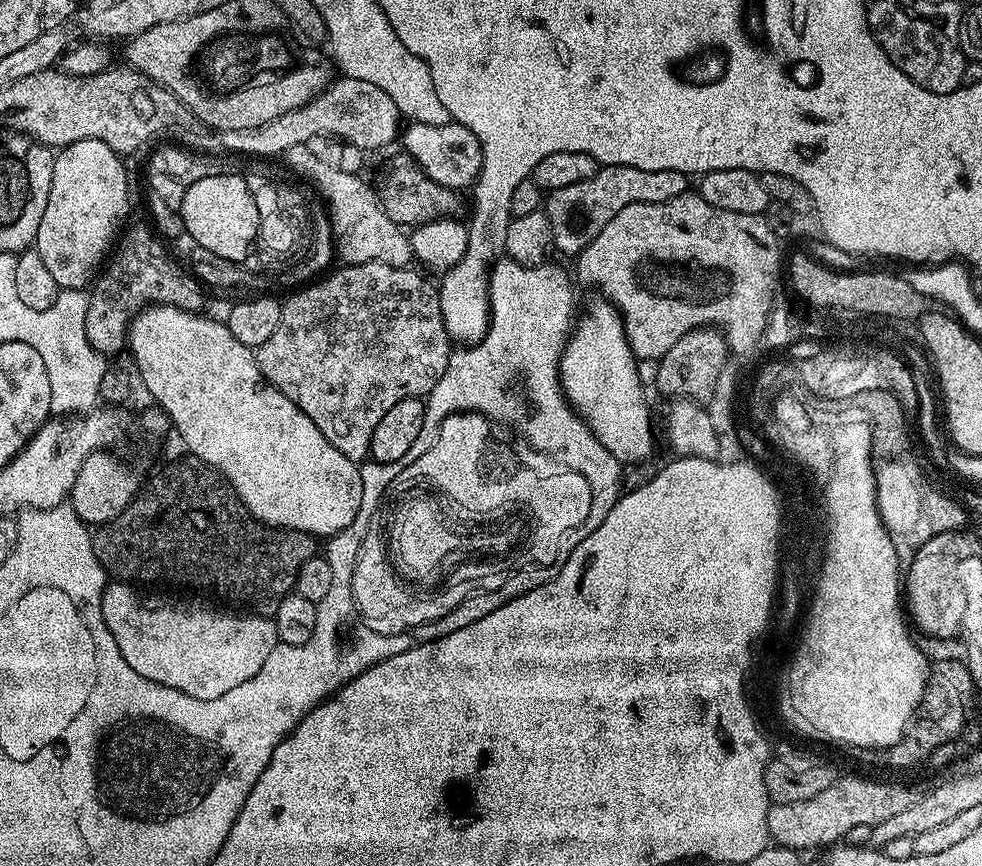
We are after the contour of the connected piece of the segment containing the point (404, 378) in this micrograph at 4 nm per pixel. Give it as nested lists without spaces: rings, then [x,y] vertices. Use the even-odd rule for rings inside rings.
[[[382,262],[340,266],[340,269],[333,276],[330,276],[331,274],[325,275],[323,278],[293,291],[291,293],[293,296],[288,301],[286,299],[283,301],[280,321],[278,327],[274,329],[274,334],[270,334],[270,338],[266,338],[266,342],[262,342],[262,346],[255,349],[256,364],[260,367],[260,373],[279,392],[286,394],[286,398],[294,401],[312,419],[314,426],[318,426],[318,430],[322,430],[324,437],[335,448],[342,450],[342,454],[346,454],[346,458],[357,462],[363,461],[371,453],[374,426],[378,426],[378,422],[382,422],[382,414],[386,414],[386,410],[390,410],[390,406],[394,406],[394,402],[404,400],[407,396],[427,397],[427,392],[429,395],[435,389],[438,378],[442,378],[442,374],[448,365],[448,358],[454,351],[442,318],[442,306],[440,305],[440,293],[437,285],[435,283],[432,285],[426,277],[419,276],[418,273],[411,272],[412,270],[408,266],[395,268]]]

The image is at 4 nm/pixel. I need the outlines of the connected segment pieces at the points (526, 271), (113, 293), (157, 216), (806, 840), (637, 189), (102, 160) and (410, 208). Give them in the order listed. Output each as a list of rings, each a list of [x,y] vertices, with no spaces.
[[[507,258],[499,259],[492,265],[488,282],[490,316],[494,317],[494,334],[498,340],[502,334],[508,334],[508,348],[524,348],[528,352],[510,380],[532,398],[536,396],[538,413],[530,426],[531,437],[542,451],[549,452],[558,463],[564,464],[560,466],[569,472],[582,474],[586,482],[590,482],[590,514],[586,514],[586,522],[571,535],[571,539],[577,541],[594,534],[620,499],[622,465],[614,454],[610,454],[610,450],[606,450],[606,446],[602,446],[602,442],[598,442],[583,418],[565,400],[564,390],[560,387],[560,360],[554,350],[564,350],[562,342],[569,342],[578,304],[576,308],[575,298],[568,293],[573,284],[570,276],[568,281],[567,274],[552,263],[545,262],[531,268]]]
[[[136,224],[132,229],[130,228],[123,233],[106,267],[95,277],[90,288],[89,309],[85,322],[86,338],[90,346],[101,354],[120,351],[123,353],[128,339],[128,325],[132,323],[140,309],[149,307],[153,302],[172,304],[175,308],[189,310],[203,309],[204,296],[200,293],[201,281],[195,275],[187,276],[156,245],[151,227],[148,229],[144,224]]]
[[[160,148],[148,160],[148,186],[152,194],[150,210],[154,216],[155,229],[166,236],[176,238],[176,224],[181,218],[180,208],[182,198],[186,198],[186,190],[194,186],[202,178],[211,176],[231,176],[241,171],[240,164],[235,155],[225,155],[225,160],[220,156],[203,156],[200,152],[187,152],[184,148]]]
[[[841,775],[822,794],[806,798],[806,802],[772,804],[768,810],[769,837],[781,848],[820,848],[843,841],[848,830],[857,825],[875,826],[894,818],[906,810],[914,799],[913,793],[896,784],[879,784],[876,780],[863,780],[860,776]]]
[[[610,164],[601,167],[594,178],[586,178],[586,182],[574,182],[574,186],[562,186],[562,190],[547,193],[546,211],[555,251],[565,252],[569,258],[579,256],[583,248],[590,246],[590,242],[602,234],[606,222],[610,222],[618,210],[626,210],[626,206],[631,204],[653,204],[683,196],[690,188],[687,178],[678,168],[635,168]]]
[[[79,140],[55,153],[50,194],[42,222],[38,222],[34,251],[46,262],[60,289],[87,289],[125,227],[128,172],[120,160],[117,152],[101,140]]]
[[[397,152],[397,156],[390,157],[381,166],[380,173],[377,174],[376,180],[374,179],[376,196],[385,214],[401,226],[415,226],[425,224],[427,220],[455,217],[460,208],[461,193],[430,179],[422,170],[422,166],[418,166],[418,162],[414,162],[414,158],[407,152]]]

